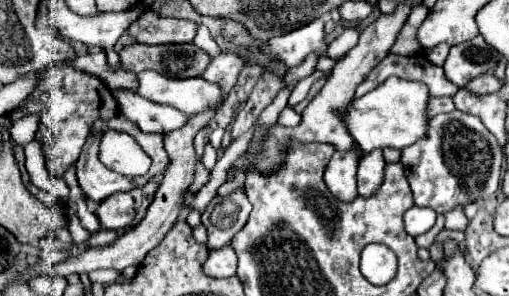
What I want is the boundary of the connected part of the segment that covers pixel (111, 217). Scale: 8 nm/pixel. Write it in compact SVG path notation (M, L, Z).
M118 192L114 196L108 196L100 202L96 216L100 220L100 226L106 230L120 230L134 220L134 200L130 192Z

